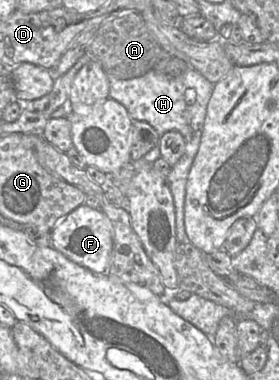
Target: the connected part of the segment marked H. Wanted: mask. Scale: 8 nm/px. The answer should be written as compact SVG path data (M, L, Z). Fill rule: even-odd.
M190 67L178 76L170 76L155 70L133 79L119 79L108 74L109 98L121 103L132 120L149 123L160 135L168 131L178 131L185 139L185 151L180 160L171 167L166 183L173 196L175 206L175 227L177 241L189 242L185 232L184 206L186 183L189 171L199 150L207 106L212 95L211 83L197 70Z

